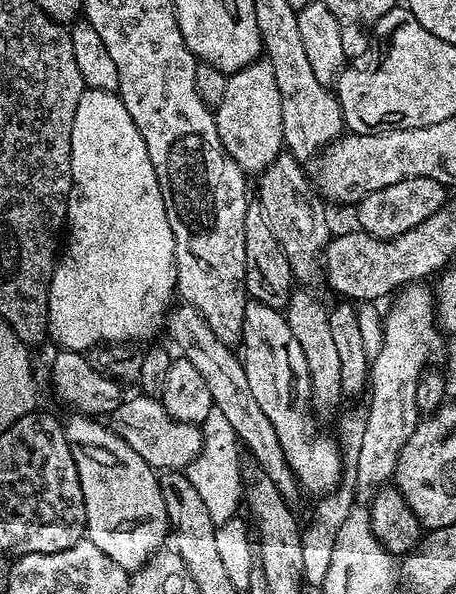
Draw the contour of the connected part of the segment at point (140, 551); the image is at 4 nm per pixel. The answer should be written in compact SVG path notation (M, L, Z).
M80 414L70 417L63 427L83 490L88 539L120 568L140 570L162 551L161 543L171 532L158 473L120 440L112 427L104 428L100 419Z

